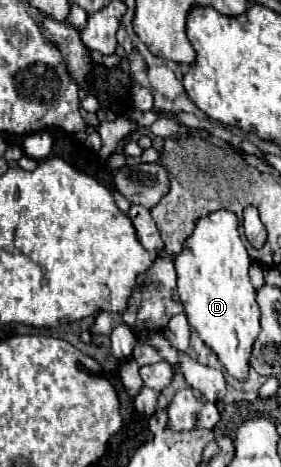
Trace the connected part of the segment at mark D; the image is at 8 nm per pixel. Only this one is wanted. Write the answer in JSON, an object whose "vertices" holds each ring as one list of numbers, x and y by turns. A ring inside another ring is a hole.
{"vertices":[[220,209,198,217,194,231,184,241,184,249,174,257,174,267,188,323,218,355,228,373,244,381,248,375,248,355,260,333,260,309,256,289,250,283,250,257,238,233,236,213]]}

